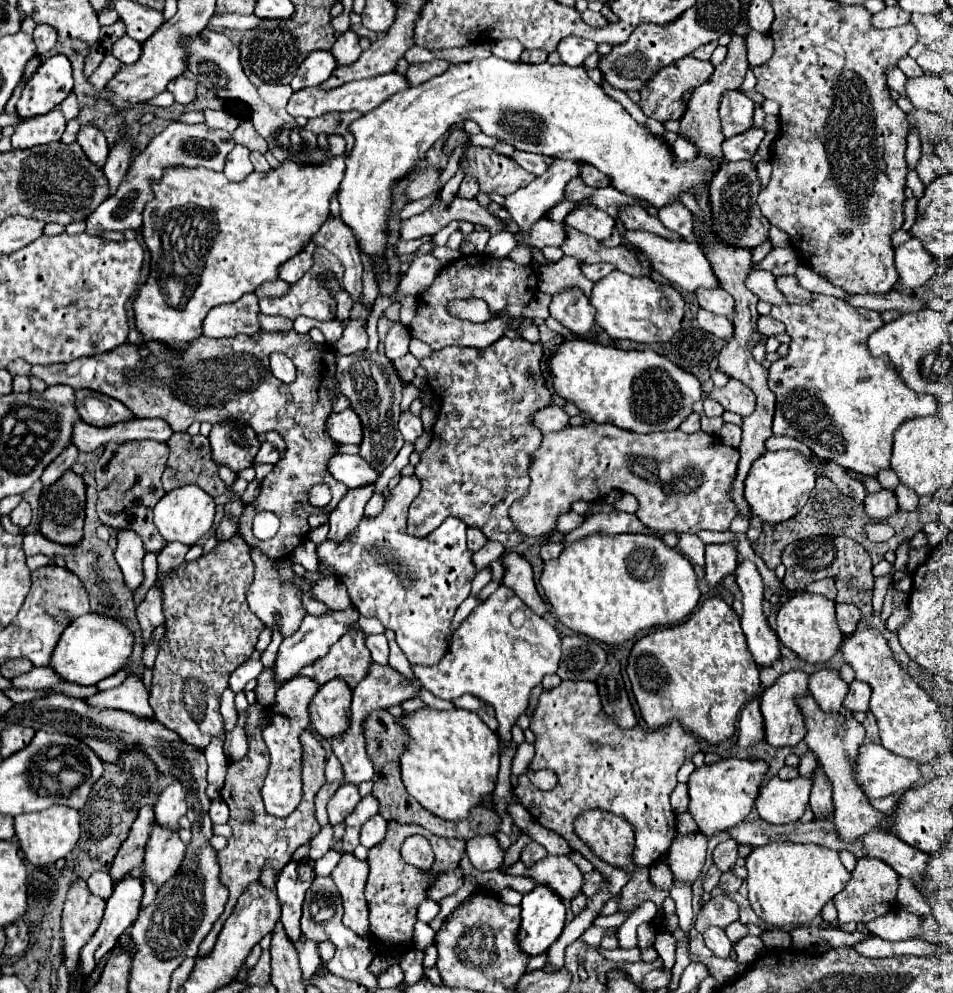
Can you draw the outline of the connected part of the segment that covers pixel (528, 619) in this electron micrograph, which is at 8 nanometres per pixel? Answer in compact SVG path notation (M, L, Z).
M501 584L485 602L481 602L461 622L447 650L447 656L443 656L443 660L437 666L411 666L411 668L415 678L421 680L421 684L425 686L425 690L429 690L431 694L443 700L453 700L459 698L461 694L473 694L485 700L487 704L491 704L499 722L499 730L497 730L499 738L511 742L511 726L517 722L519 714L527 710L531 688L537 686L545 674L553 674L559 666L559 660L561 660L561 638L557 630L551 624L547 624L541 616L537 616L531 608L527 608L519 600L519 596L511 592L511 588Z

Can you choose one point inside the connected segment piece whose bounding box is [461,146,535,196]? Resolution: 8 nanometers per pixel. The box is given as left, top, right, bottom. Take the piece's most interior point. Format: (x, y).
(498, 173)

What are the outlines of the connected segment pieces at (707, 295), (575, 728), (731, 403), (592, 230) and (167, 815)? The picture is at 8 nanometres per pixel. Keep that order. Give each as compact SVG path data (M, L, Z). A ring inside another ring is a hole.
M699 288L699 292L695 292L695 298L699 302L701 308L713 312L713 314L721 314L731 318L733 316L733 298L723 290L723 288Z
M561 682L559 686L551 688L551 690L543 690L539 696L539 704L533 710L531 716L531 732L535 734L535 756L529 762L529 770L553 770L557 774L557 786L549 792L543 792L539 788L535 788L531 784L531 780L527 778L527 774L517 776L517 786L513 788L515 796L519 798L519 802L527 808L527 812L531 812L531 816L541 822L545 828L557 832L559 836L563 836L567 840L567 844L571 846L571 850L579 852L583 858L587 858L595 870L599 870L605 876L605 894L595 894L591 898L587 898L587 908L577 914L573 918L573 922L569 922L563 930L563 936L559 936L559 940L555 940L555 944L551 944L547 956L547 964L543 966L545 972L557 972L559 968L563 968L565 962L565 948L569 944L573 944L591 924L593 920L599 916L603 904L607 900L611 900L615 894L621 892L621 888L625 886L625 882L629 880L629 874L623 870L617 870L613 866L609 866L607 862L603 862L601 858L597 858L589 846L585 846L573 832L573 820L585 812L585 810L605 810L605 812L613 812L617 816L623 816L625 820L629 820L635 826L635 854L633 860L637 866L651 866L653 862L657 862L661 856L665 856L669 852L669 846L675 838L675 814L671 812L669 806L669 796L677 786L677 770L689 762L693 758L695 752L699 752L699 740L687 732L685 728L681 728L677 722L671 722L659 730L647 730L643 726L633 726L633 728L619 728L601 708L601 700L597 694L597 686L595 682Z
M729 380L723 388L713 388L711 392L703 392L705 398L715 398L725 410L737 412L741 416L749 416L755 410L755 394L739 380Z
M587 206L587 208L579 208L575 212L571 212L565 218L565 224L569 224L571 228L595 238L595 240L607 240L611 238L613 226L615 226L615 218L607 216L605 212L597 210L595 206Z
M173 780L173 784L169 784L159 792L153 812L155 812L155 820L159 820L163 828L179 830L179 818L187 812L185 790L179 780Z

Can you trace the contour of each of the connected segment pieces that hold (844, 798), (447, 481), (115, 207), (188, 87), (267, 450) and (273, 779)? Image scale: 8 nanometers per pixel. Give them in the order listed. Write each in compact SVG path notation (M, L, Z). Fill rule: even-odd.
M809 692L801 698L797 698L797 704L799 704L799 710L803 712L803 718L805 718L805 726L807 726L807 734L805 734L805 742L809 746L809 750L817 756L817 760L821 762L821 768L825 770L827 778L831 780L833 784L833 804L835 804L835 814L833 814L833 820L835 820L835 826L839 830L839 836L847 842L863 836L865 832L871 832L873 828L881 830L885 820L889 820L887 814L883 812L877 812L867 796L863 792L859 792L857 784L853 782L851 778L851 772L853 772L853 766L855 766L855 758L857 758L857 750L859 750L859 744L863 742L865 738L865 730L863 726L855 720L855 718L845 718L843 714L831 714L831 712L823 712L815 700L809 696Z
M499 338L483 350L447 346L421 360L421 366L427 370L427 384L433 396L439 398L441 408L433 426L433 440L415 466L415 476L421 480L421 492L409 506L409 534L427 536L445 518L455 516L467 526L479 528L489 540L501 542L505 548L513 548L525 540L509 520L509 506L529 488L527 466L531 452L535 452L541 442L541 432L533 426L533 414L551 404L551 392L545 386L539 366L541 356L541 342L533 344L523 338Z
M171 122L161 134L157 134L149 146L137 156L137 160L131 164L125 180L121 182L115 196L109 196L89 218L87 218L87 232L89 234L101 234L105 230L137 230L141 228L141 212L145 202L151 200L151 180L159 180L163 174L163 168L169 166L189 166L189 168L209 168L209 170L223 170L225 156L235 146L233 138L225 130L207 128L205 124L183 124L183 122Z
M185 76L171 80L167 84L167 90L175 96L175 102L179 102L179 104L191 104L195 100L195 82Z
M263 442L263 444L261 444L261 450L259 450L257 456L255 456L255 464L263 464L263 462L275 464L277 460L279 460L277 448L275 448L271 442Z
M293 678L283 684L277 692L275 706L269 708L269 724L263 728L263 738L271 754L271 768L263 784L263 802L271 816L285 818L289 816L297 804L301 802L301 742L299 734L309 725L309 712L307 706L317 692L319 684L311 678Z

